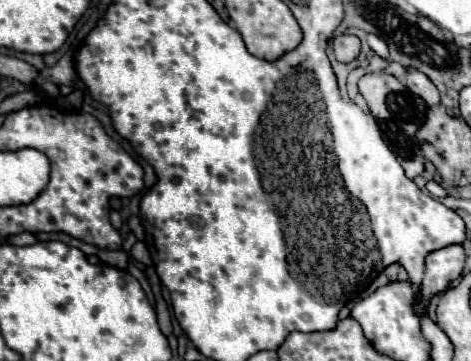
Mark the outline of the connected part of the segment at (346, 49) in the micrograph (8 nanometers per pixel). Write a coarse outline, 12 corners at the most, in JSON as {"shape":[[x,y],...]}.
{"shape":[[357,36],[333,38],[333,52],[339,62],[351,62],[361,50]]}

